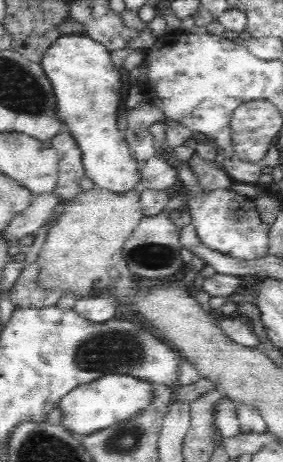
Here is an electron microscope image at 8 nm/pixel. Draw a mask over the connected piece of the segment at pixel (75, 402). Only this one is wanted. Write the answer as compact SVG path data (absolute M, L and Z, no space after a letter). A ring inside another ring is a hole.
M124 375L102 377L78 386L62 398L57 407L62 412L59 425L70 434L88 436L88 434L94 434L96 430L105 430L114 423L132 418L133 414L148 406L150 398L151 388L148 383Z

